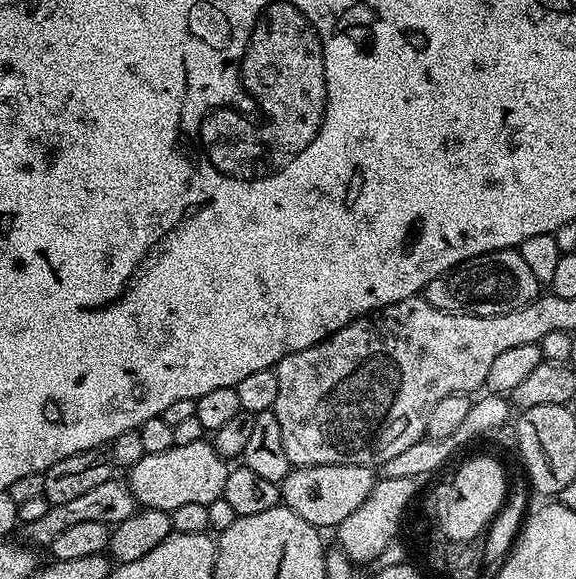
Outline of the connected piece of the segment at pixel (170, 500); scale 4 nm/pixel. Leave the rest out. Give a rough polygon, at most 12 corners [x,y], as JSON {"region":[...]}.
{"region":[[212,441],[145,454],[127,470],[138,507],[210,506],[231,466]]}

